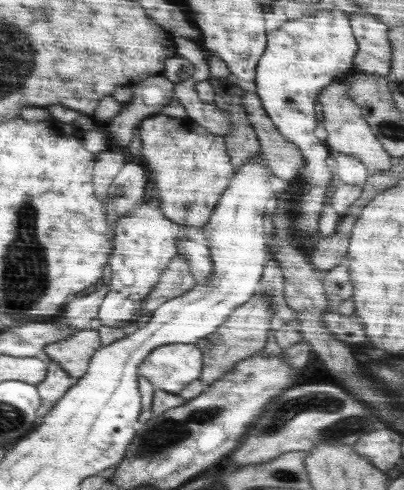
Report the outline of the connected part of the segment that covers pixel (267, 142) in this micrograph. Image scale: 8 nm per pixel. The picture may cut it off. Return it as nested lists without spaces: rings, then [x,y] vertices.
[[[244,91],[242,106],[249,113],[249,124],[258,132],[261,154],[266,160],[266,166],[274,176],[278,176],[278,179],[293,183],[305,166],[305,156],[301,149],[286,140],[272,124],[272,118],[265,108],[262,108],[258,94]]]

